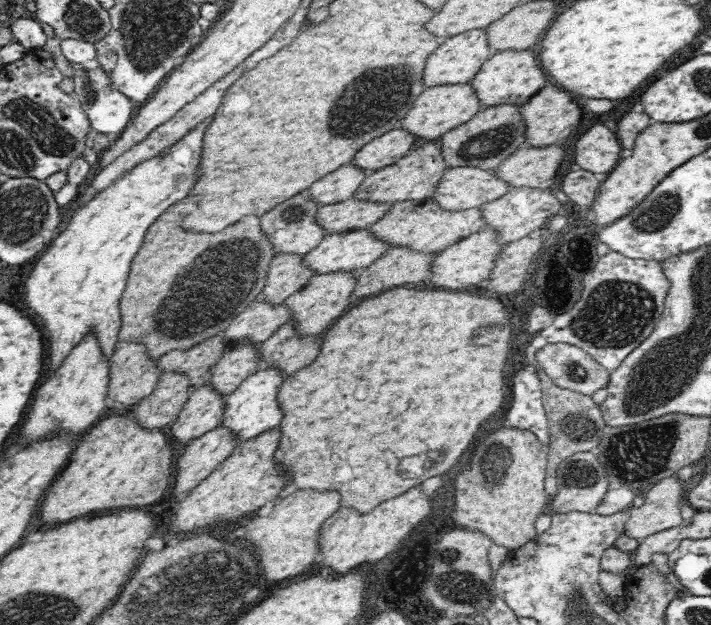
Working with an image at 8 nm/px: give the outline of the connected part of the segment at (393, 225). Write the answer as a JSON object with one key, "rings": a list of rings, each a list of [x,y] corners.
{"rings":[[[433,197],[423,199],[397,200],[392,211],[370,225],[372,231],[379,237],[384,237],[394,244],[410,245],[422,251],[442,251],[455,242],[468,238],[487,226],[487,220],[480,207],[464,210],[447,210]]]}

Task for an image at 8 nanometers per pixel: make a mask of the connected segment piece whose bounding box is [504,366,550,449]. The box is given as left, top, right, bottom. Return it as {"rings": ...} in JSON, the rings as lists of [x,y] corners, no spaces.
{"rings":[[[526,366],[512,378],[512,406],[506,414],[506,429],[528,431],[548,449],[550,434],[543,391],[534,367]]]}

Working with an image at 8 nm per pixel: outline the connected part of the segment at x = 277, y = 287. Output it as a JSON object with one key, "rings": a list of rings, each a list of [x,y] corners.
{"rings":[[[282,252],[271,262],[270,276],[262,296],[271,301],[286,301],[289,296],[304,289],[312,276],[317,275],[307,263],[305,254]]]}

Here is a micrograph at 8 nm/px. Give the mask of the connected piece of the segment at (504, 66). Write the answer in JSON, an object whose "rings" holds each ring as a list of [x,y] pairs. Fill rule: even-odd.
{"rings":[[[538,46],[495,51],[488,59],[488,62],[484,63],[482,70],[471,81],[475,84],[476,91],[479,92],[482,103],[485,106],[508,101],[515,101],[521,105],[526,104],[550,80],[548,72],[544,70],[542,60],[538,56]]]}

